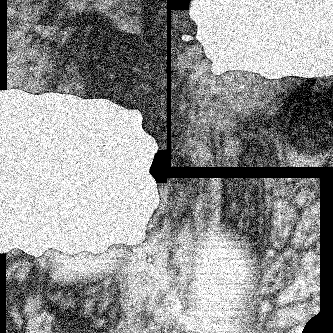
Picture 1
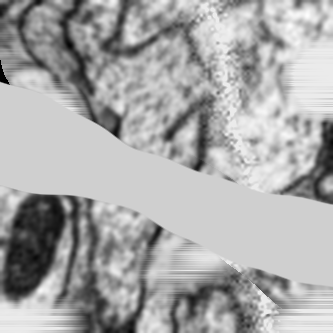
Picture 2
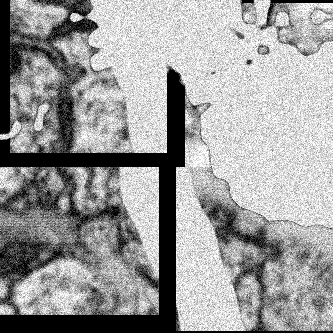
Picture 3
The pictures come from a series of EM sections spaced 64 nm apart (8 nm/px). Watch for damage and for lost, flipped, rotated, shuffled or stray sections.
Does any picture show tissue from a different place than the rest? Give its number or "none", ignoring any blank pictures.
1

